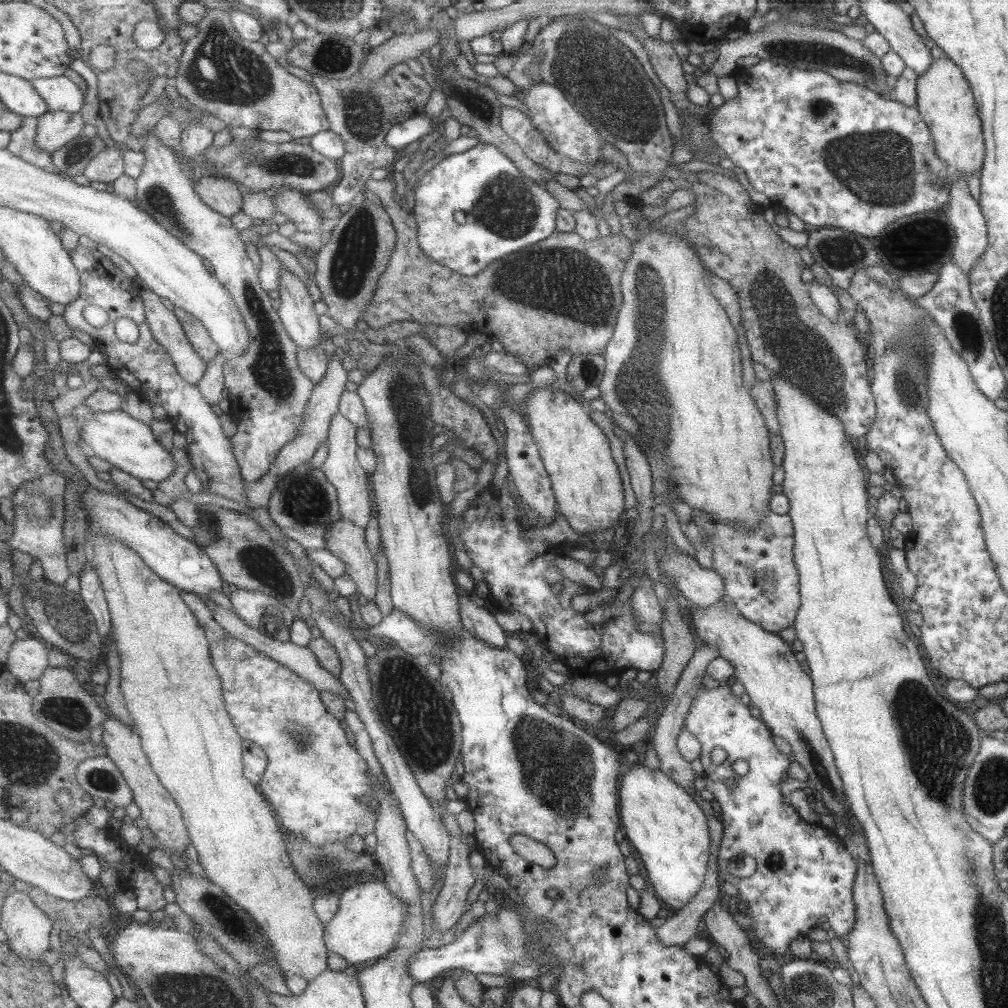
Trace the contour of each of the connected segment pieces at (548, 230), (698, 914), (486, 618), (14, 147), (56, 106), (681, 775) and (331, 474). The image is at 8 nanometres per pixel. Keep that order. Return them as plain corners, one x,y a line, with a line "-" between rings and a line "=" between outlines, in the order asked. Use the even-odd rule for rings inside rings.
479,140
473,148
453,154
426,172
415,189
413,214
417,218
418,239
425,254
465,276
473,276
493,260
547,238
555,230
557,200
535,182
529,182
499,149
=
706,817
706,823
710,836
710,857
707,872
696,896
656,928
656,937
665,946
682,946
687,940
698,936
697,924
704,917
704,913
713,906
714,900
720,894
717,852
722,839
722,824
713,817
=
460,590
460,611
465,628
476,637
484,641
491,648
507,648
505,645
506,632
499,627
493,615
482,606
473,603
471,592
=
26,117
24,120
24,126
12,132
12,139
8,149
12,154
15,154
15,156
19,156
20,158
23,158
23,160
27,160
30,164
35,164
38,168
43,168
49,172
67,177
67,175
59,173
59,169
57,169
56,165
51,161
51,157
44,155
41,149
39,149
39,144
36,142
39,119
40,117
=
67,76
34,78
29,81
42,94
51,111
81,112
85,96
79,86
=
713,645
696,647
690,662
687,662
687,666
683,668
683,672
679,673
679,680
675,683
675,688
673,688
673,692
671,692
671,698
669,698
667,706
665,706
663,712
655,718
655,723
653,724
653,728
651,728
651,735
646,742
649,743
656,752
661,773
664,773
670,780
673,780
673,783
681,785
687,792
698,793
692,785
696,777
691,769
691,764
686,762
679,754
676,747
676,738
683,725
685,714
689,711
689,705
691,705
691,701
693,701
693,697
695,697
695,693
697,693
697,686
700,686
702,682
707,663
717,658
717,652
719,651
717,651
=
341,412
333,416
328,446
328,457
321,467
325,471
327,478
334,484
334,487
339,490
341,517
367,528
367,524
371,520
371,496
369,496
371,492
367,491
369,490
369,487
367,487
369,486
367,484
369,474
362,467
357,456
359,448
359,444
357,444
357,426

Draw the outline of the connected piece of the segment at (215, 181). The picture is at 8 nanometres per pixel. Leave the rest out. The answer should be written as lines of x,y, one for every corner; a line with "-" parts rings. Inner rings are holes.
211,174
203,176
195,186
205,204
216,212
231,217
243,211
245,194
233,180

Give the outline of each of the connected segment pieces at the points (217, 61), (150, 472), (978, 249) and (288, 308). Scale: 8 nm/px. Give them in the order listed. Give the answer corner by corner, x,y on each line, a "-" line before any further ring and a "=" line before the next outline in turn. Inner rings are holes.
209,9
208,13
205,15
205,18
198,22
197,24
198,33
187,40
187,45
185,47
183,56
181,57
178,73
174,76
176,90
178,94
186,99
188,102
191,102
196,108
203,108
206,112
210,112
210,114
218,117
220,120
224,122
225,125
230,127
246,127
250,129
257,130
275,130
280,131
284,130
293,136
293,138
312,138
317,133
326,131
330,129
330,122
328,119
328,113
324,111
324,104
322,103
322,98
318,88
313,84
306,82
305,80
301,80
301,78
297,78
297,76
293,76
289,70
285,67
281,66
279,62
277,62
276,57
272,55
268,51
268,48
264,45
254,43
253,41
247,40
240,35
240,32
235,28
232,16
229,11
223,11
219,9
=
124,410
111,412
95,411
84,424
83,444
100,459
108,461
113,467
129,472
141,480
153,480
161,483
175,472
174,456
155,434
149,424
137,417
131,416
=
952,178
945,216
954,230
956,241
952,251
954,263
968,276
968,270
987,246
985,220
979,203
969,193
965,179
=
287,266
280,268
279,294
280,317
288,333
296,340
299,349
308,349
321,344
320,315
315,312
315,300
297,274

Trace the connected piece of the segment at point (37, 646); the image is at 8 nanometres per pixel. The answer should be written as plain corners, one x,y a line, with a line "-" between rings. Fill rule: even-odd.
21,634
11,648
7,666
23,683
40,680
49,667
49,645
37,635

